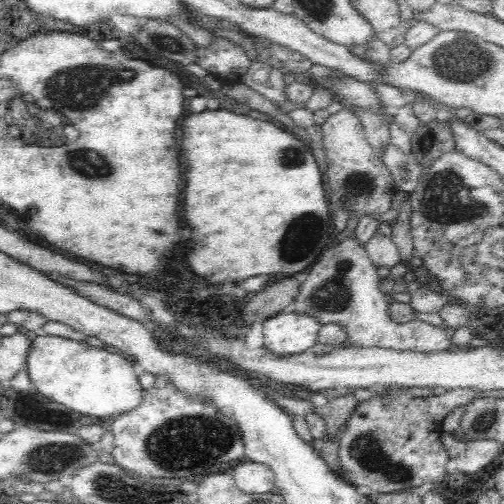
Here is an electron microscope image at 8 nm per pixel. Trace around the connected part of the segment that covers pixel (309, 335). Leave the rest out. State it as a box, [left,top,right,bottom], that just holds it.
[263,311,320,357]

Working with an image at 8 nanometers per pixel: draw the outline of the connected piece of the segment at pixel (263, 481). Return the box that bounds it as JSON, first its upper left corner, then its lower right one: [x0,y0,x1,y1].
[232,460,275,494]

